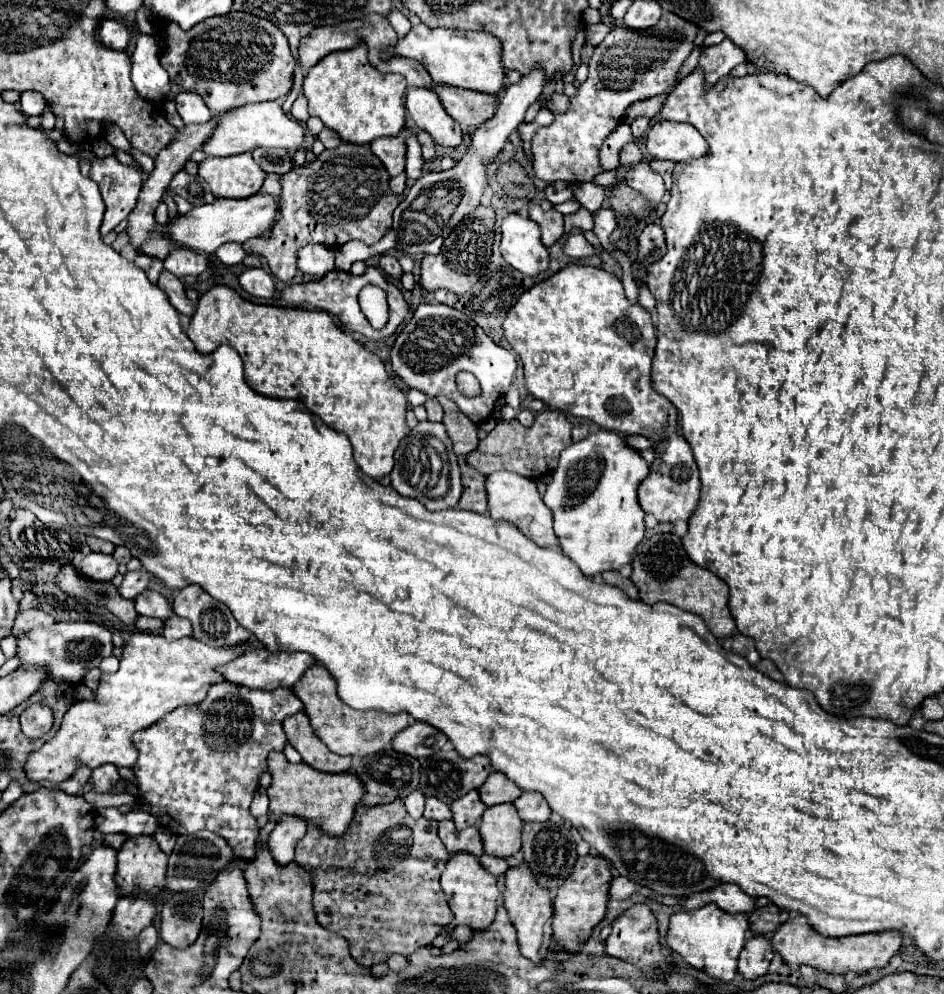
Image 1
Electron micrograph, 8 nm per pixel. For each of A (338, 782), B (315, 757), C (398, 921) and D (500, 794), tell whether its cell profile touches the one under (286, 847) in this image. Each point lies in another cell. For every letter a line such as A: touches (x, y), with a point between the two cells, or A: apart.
A: touches (292, 814)
B: apart
C: touches (299, 841)
D: apart

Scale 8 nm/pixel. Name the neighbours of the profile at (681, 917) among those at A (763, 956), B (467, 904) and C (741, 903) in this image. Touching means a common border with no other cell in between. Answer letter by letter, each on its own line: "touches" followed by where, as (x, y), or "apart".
A: touches (738, 958)
B: apart
C: touches (716, 905)

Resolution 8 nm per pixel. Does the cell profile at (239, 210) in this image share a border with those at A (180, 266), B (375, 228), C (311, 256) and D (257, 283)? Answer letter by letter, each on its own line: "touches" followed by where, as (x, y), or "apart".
A: touches (196, 250)
B: touches (272, 225)
C: apart
D: apart

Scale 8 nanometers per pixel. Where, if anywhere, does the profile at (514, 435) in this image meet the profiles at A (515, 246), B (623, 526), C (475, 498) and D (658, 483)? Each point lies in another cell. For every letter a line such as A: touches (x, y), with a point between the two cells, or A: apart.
A: apart
B: touches (559, 457)
C: touches (473, 467)
D: touches (556, 409)

